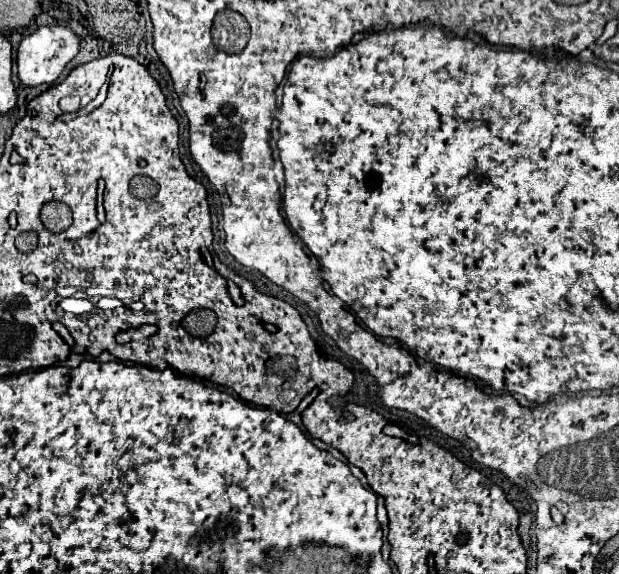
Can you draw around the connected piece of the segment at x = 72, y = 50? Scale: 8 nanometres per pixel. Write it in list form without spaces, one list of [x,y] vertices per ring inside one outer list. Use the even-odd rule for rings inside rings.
[[[62,24],[40,26],[36,32],[28,34],[18,46],[16,64],[18,64],[20,82],[28,88],[36,88],[42,84],[54,84],[58,76],[62,74],[64,66],[78,54],[78,50],[80,50],[80,40],[68,26],[62,26]]]

